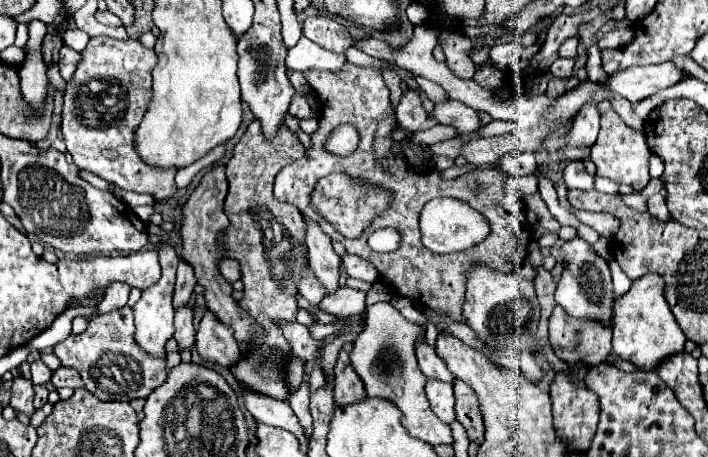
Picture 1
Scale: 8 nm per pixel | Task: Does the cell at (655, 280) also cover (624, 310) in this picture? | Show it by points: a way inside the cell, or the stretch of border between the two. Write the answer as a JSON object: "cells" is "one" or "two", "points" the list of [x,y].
{"cells":"one","points":[[639,289]]}

